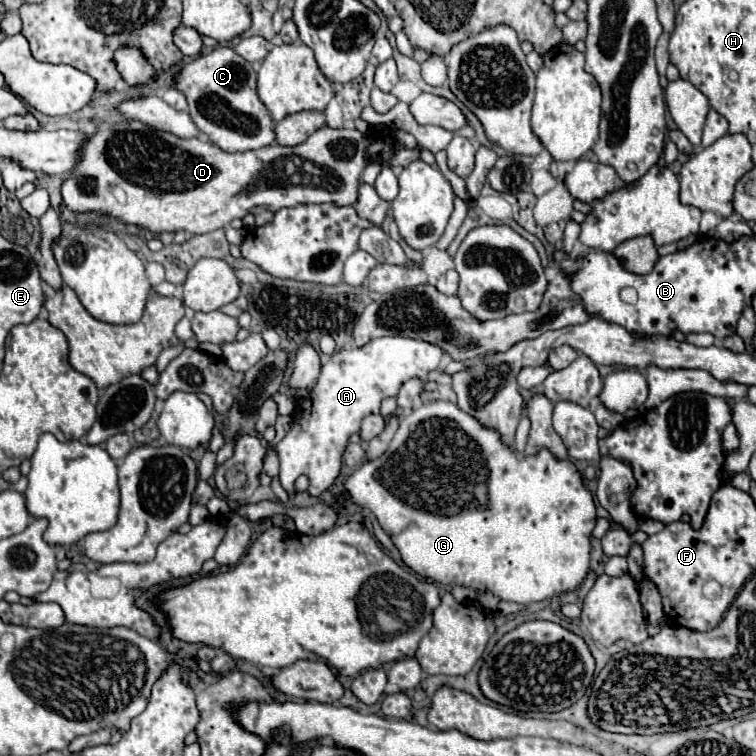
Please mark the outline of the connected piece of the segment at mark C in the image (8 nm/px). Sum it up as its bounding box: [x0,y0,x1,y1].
[177,47,273,151]

